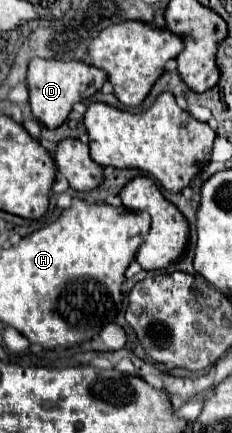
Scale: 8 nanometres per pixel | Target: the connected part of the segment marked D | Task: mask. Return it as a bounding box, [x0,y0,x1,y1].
[27,57,107,129]

